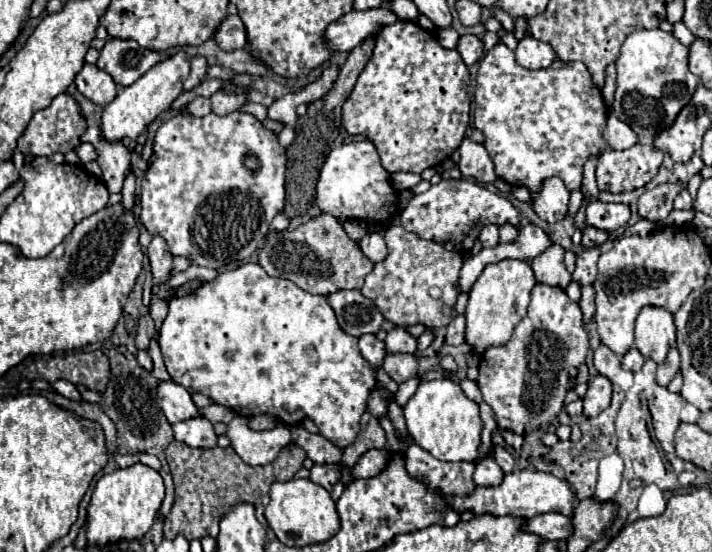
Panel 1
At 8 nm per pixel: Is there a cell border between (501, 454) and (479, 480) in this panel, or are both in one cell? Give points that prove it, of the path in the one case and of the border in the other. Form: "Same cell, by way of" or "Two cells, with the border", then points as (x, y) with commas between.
Two cells, with the border (490, 454), (496, 461), (496, 464), (498, 464), (498, 466), (500, 466), (500, 468), (502, 468), (502, 470), (505, 472), (505, 474)

